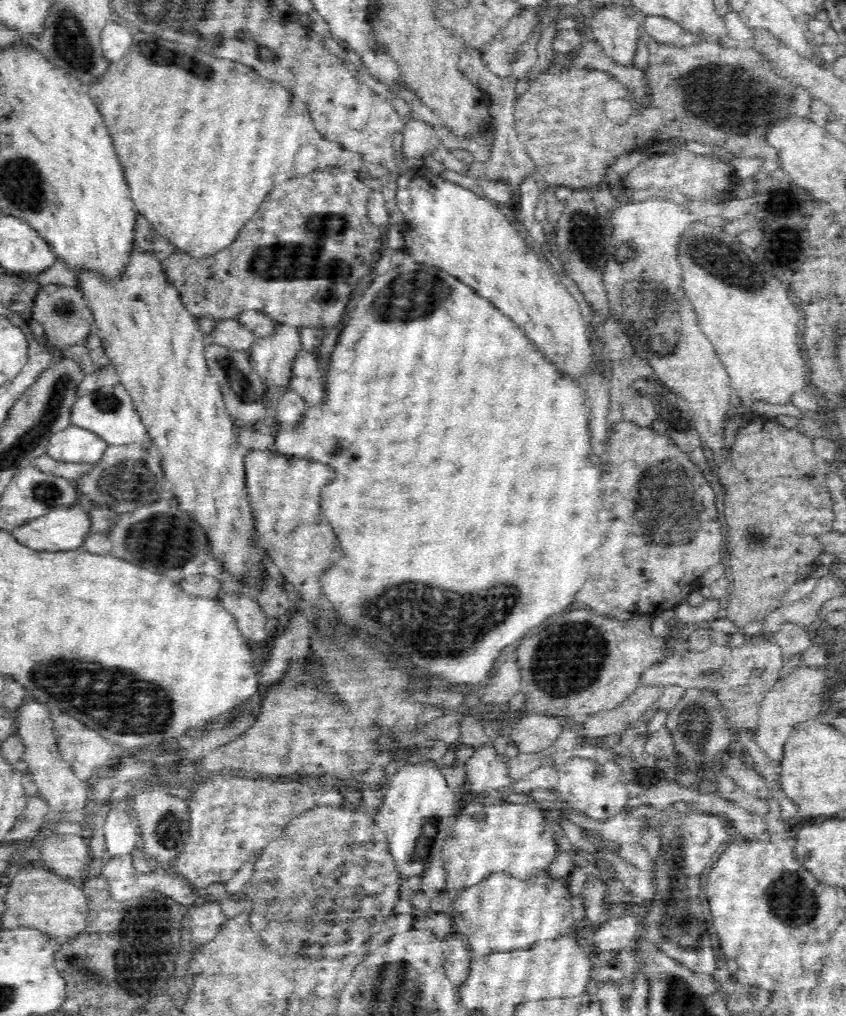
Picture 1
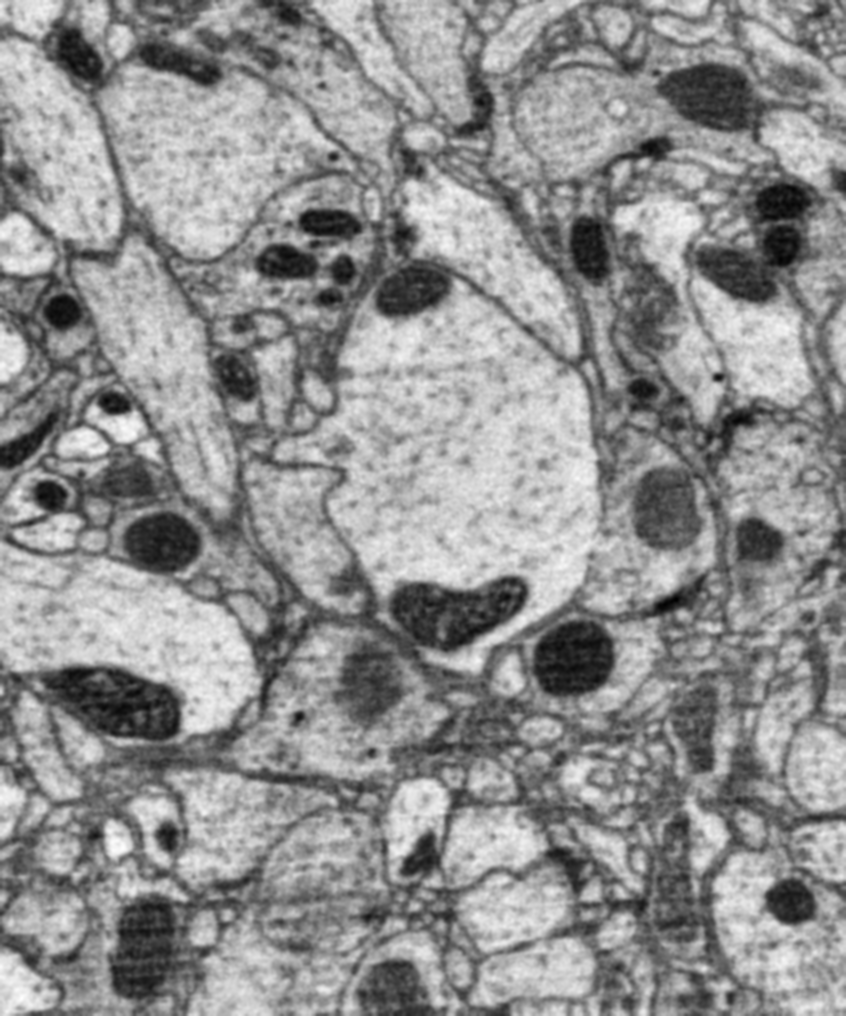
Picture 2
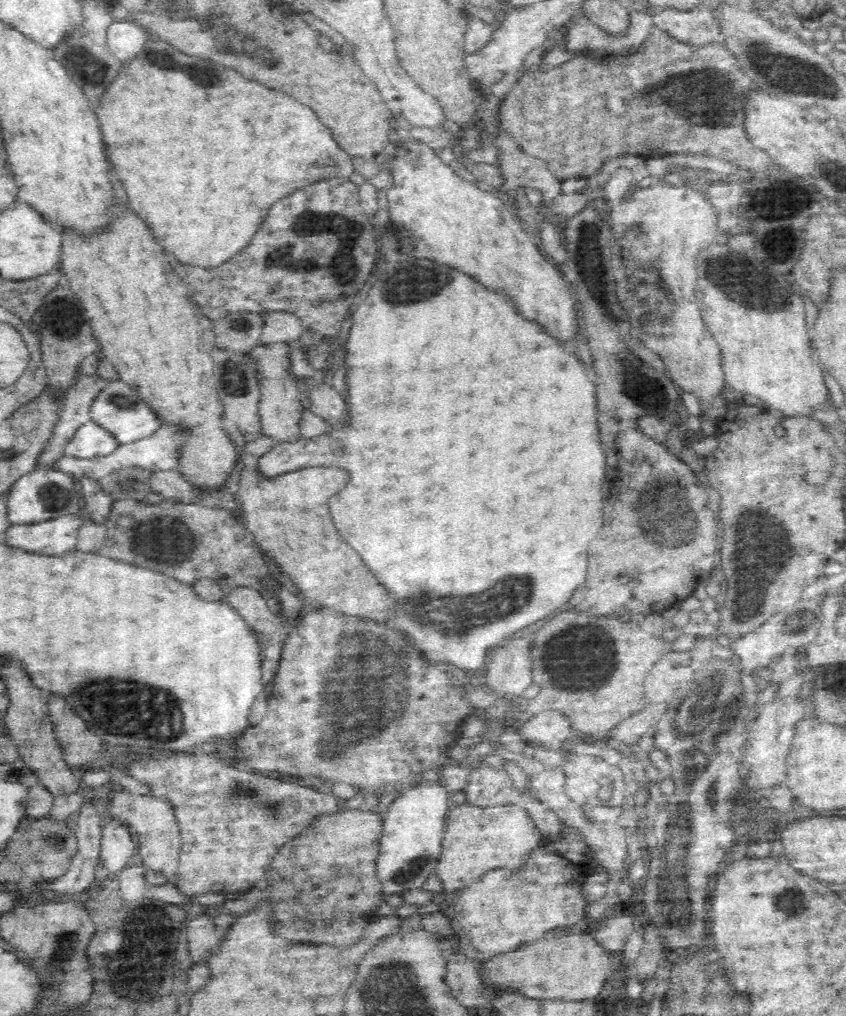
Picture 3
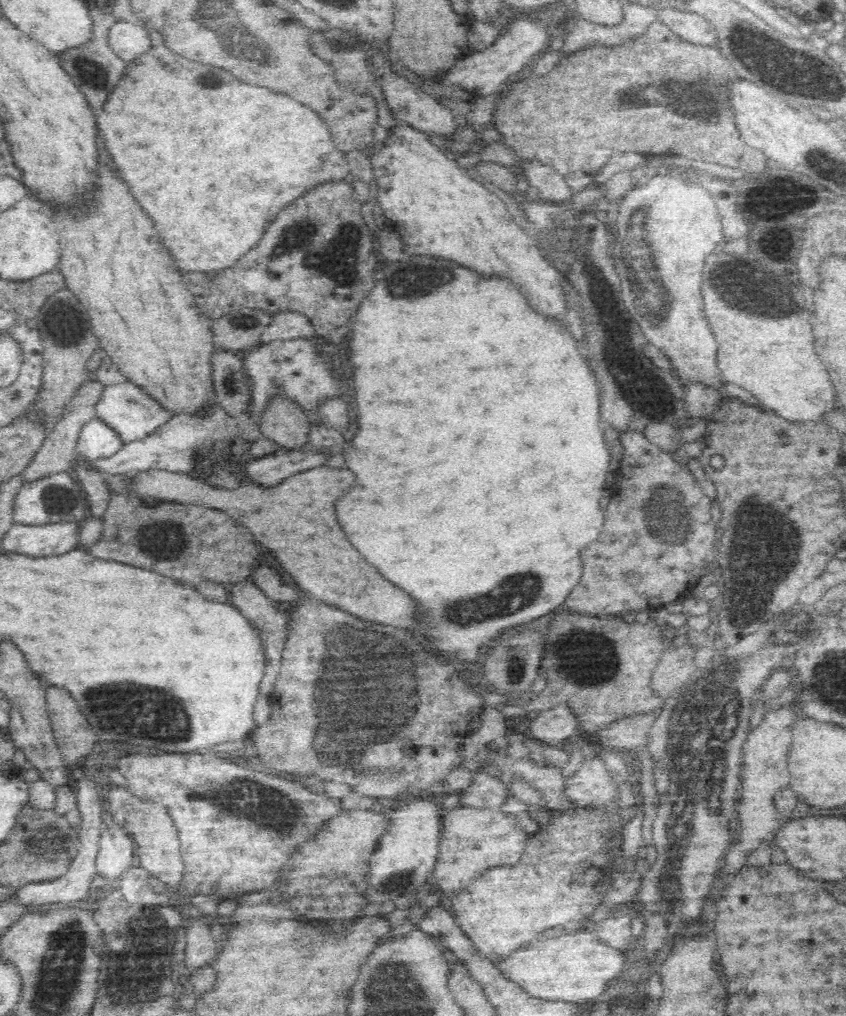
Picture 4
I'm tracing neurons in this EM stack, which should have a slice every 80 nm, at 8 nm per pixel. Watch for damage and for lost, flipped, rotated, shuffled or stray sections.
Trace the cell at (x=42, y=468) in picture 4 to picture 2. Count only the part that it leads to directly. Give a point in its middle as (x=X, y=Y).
(x=88, y=387)

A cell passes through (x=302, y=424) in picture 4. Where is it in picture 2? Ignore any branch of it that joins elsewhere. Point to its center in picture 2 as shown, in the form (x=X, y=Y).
(x=276, y=362)

